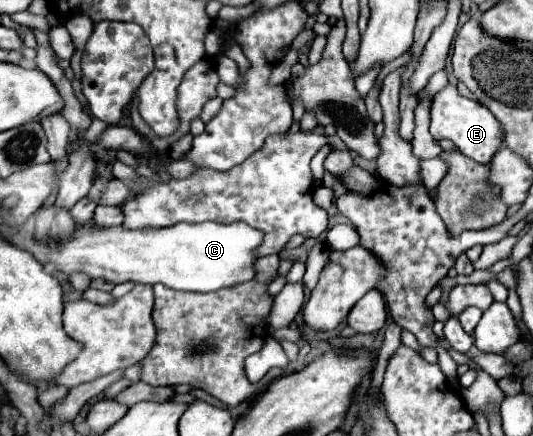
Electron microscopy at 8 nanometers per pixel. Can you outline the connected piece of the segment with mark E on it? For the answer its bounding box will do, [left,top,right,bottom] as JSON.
[431,83,503,163]

